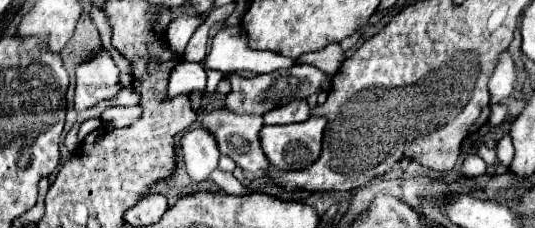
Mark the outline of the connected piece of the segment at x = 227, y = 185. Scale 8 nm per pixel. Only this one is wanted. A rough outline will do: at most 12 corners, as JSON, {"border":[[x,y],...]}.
{"border":[[213,171],[209,179],[225,193],[249,195],[255,193],[239,183],[233,175]]}

